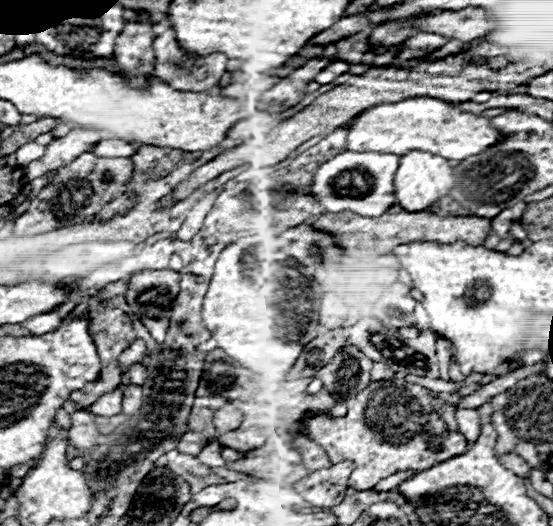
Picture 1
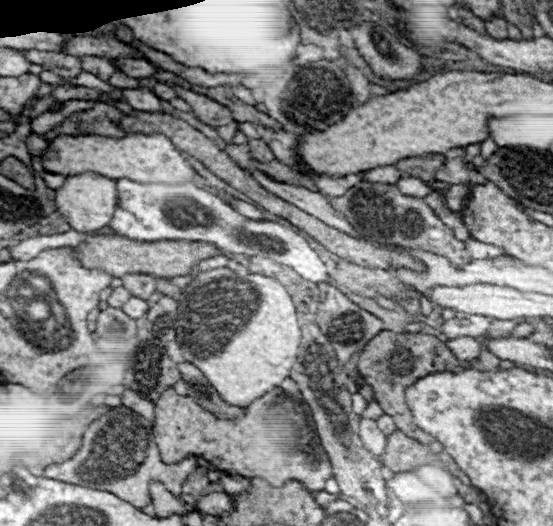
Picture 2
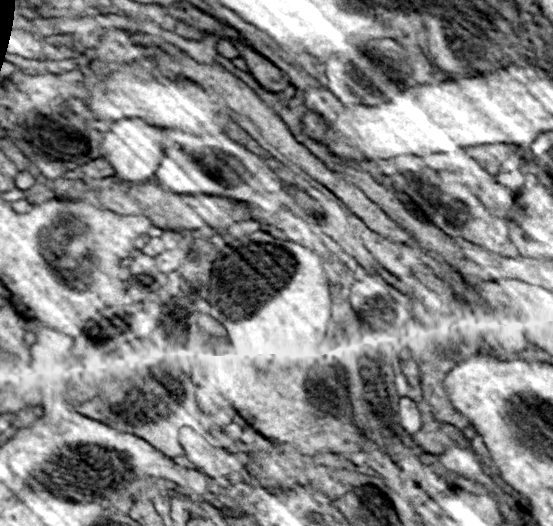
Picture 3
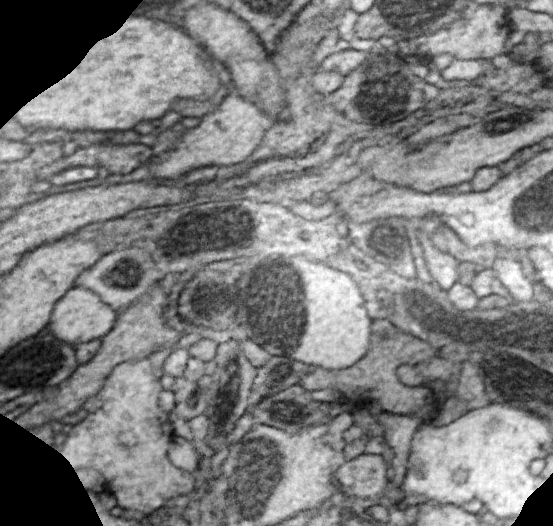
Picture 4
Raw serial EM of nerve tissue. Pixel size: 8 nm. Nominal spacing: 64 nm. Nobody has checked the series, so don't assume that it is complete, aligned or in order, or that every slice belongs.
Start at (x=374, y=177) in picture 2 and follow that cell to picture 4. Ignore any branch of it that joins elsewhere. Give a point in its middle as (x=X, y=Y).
(x=348, y=61)

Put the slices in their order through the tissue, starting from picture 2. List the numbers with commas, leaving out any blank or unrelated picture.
2, 3, 1, 4

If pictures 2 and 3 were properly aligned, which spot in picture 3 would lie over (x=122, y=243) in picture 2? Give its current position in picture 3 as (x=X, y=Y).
(x=166, y=194)

